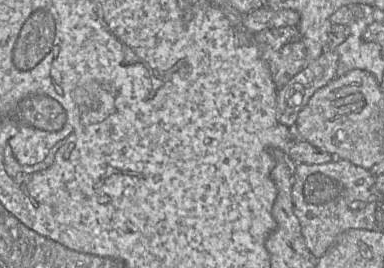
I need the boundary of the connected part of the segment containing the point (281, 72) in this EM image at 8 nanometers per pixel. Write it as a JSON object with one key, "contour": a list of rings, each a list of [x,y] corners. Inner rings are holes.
{"contour":[[[296,26],[262,30],[254,37],[278,91],[307,65],[305,44]]]}

